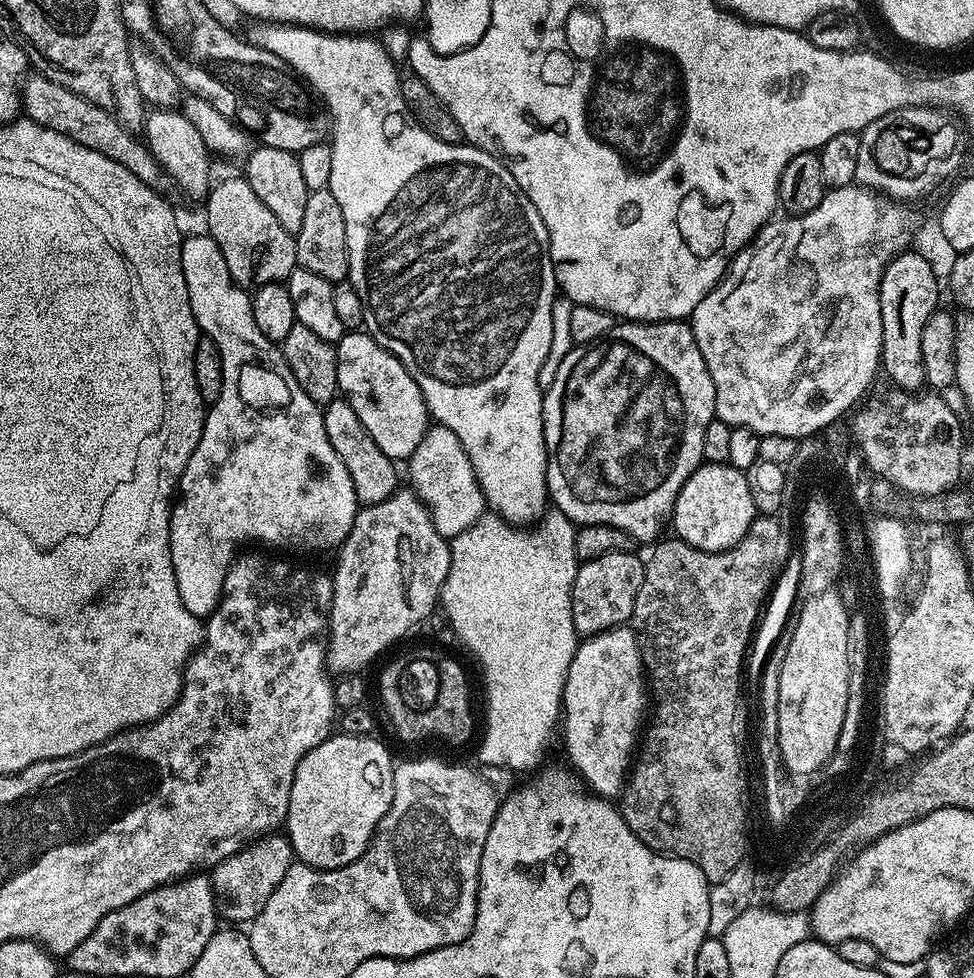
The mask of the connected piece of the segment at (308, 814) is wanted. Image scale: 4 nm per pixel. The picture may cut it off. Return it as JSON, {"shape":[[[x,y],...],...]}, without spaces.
{"shape":[[[333,734],[326,742],[314,746],[294,774],[294,786],[290,786],[290,806],[286,821],[286,835],[292,844],[293,857],[311,868],[341,868],[354,862],[368,851],[368,844],[380,820],[390,810],[394,798],[394,759],[388,748],[375,735],[350,736]]]}

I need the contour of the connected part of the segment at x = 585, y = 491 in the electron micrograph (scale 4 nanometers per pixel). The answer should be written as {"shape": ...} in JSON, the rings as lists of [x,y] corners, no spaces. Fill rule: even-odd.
{"shape":[[[661,320],[659,322],[620,322],[616,327],[610,329],[602,338],[598,338],[589,344],[578,344],[569,347],[569,352],[565,354],[564,361],[556,368],[556,373],[552,376],[552,385],[547,385],[544,392],[544,445],[548,451],[548,495],[551,503],[554,505],[555,511],[566,514],[566,518],[573,524],[579,526],[581,524],[609,524],[618,530],[622,530],[626,534],[630,534],[638,542],[644,540],[655,541],[661,535],[664,524],[669,523],[672,515],[672,507],[678,498],[678,494],[682,490],[682,486],[690,478],[690,474],[694,474],[694,470],[705,463],[702,454],[702,434],[706,434],[706,426],[710,421],[716,419],[716,391],[714,390],[714,378],[710,378],[710,370],[706,370],[706,362],[702,358],[702,350],[698,350],[698,342],[694,342],[694,334],[691,327],[687,323],[678,320]]]}

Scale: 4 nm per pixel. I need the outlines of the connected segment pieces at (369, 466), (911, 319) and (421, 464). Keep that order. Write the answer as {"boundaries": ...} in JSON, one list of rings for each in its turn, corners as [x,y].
{"boundaries":[[[[337,398],[323,405],[326,438],[330,438],[330,446],[342,458],[346,470],[350,470],[350,482],[354,482],[354,494],[357,505],[377,504],[393,496],[398,490],[396,484],[397,465],[382,450],[378,450],[378,442],[366,434],[366,426],[362,426],[358,414],[354,414],[354,406],[343,398]]],[[[905,250],[887,264],[880,283],[882,306],[882,354],[880,362],[883,375],[888,375],[897,388],[916,390],[924,384],[922,366],[922,326],[930,314],[937,311],[940,284],[932,264],[920,252]]],[[[439,426],[429,427],[423,444],[407,461],[406,467],[408,476],[412,479],[411,487],[427,505],[438,534],[446,538],[462,534],[470,530],[470,526],[474,526],[478,518],[484,515],[486,505],[484,495],[480,492],[480,482],[454,430],[446,430]]]]}

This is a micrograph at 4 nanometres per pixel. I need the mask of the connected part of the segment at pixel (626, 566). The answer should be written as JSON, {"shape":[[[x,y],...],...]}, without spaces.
{"shape":[[[636,552],[602,554],[602,558],[585,560],[577,567],[572,587],[572,617],[581,637],[596,636],[631,621],[634,602],[644,577],[645,561],[638,557]]]}

